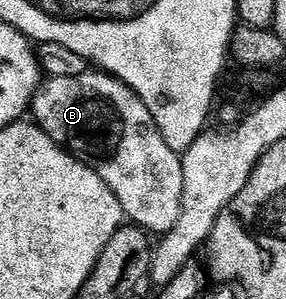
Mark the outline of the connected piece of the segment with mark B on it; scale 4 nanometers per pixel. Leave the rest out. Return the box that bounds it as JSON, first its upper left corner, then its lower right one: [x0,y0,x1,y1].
[30,70,182,234]

